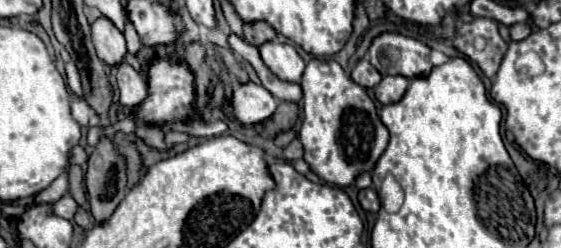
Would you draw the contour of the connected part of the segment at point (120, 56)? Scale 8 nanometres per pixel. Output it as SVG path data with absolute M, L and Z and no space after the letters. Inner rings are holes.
M99 17L91 29L93 29L93 45L99 59L105 61L109 67L121 65L127 55L123 33L107 17Z

